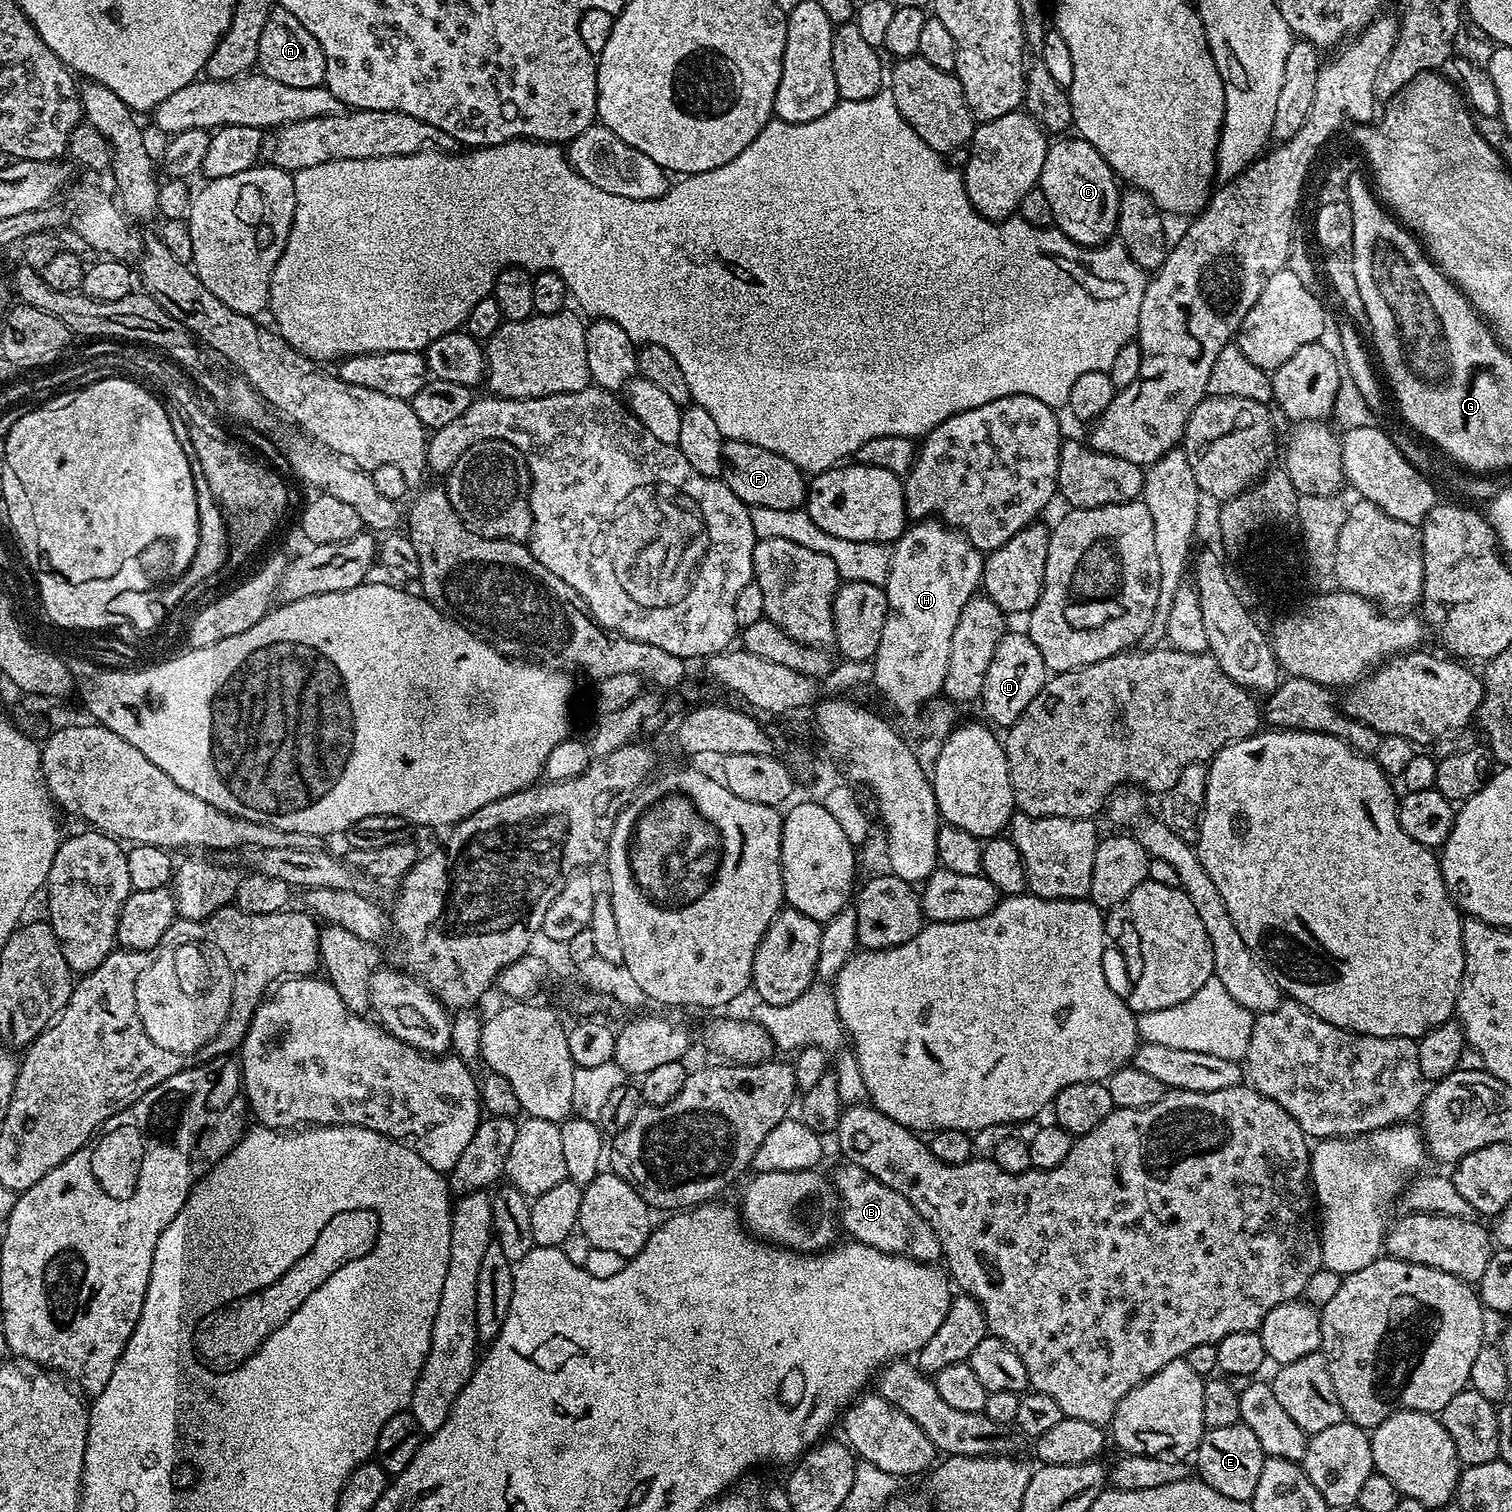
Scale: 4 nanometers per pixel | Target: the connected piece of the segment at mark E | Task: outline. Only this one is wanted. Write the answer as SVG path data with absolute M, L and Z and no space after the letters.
M1244 1424L1218 1426L1205 1431L1194 1453L1199 1479L1206 1486L1226 1494L1226 1498L1251 1501L1254 1490L1258 1490L1258 1478L1266 1457L1258 1438Z

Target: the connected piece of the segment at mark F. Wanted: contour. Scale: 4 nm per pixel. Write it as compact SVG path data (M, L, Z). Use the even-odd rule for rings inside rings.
M725 440L722 458L724 484L738 494L742 503L752 508L770 506L770 510L794 510L805 503L808 494L805 473L794 466L794 462L782 458L782 454L774 454L774 450L762 450L762 446L754 446L750 442Z

